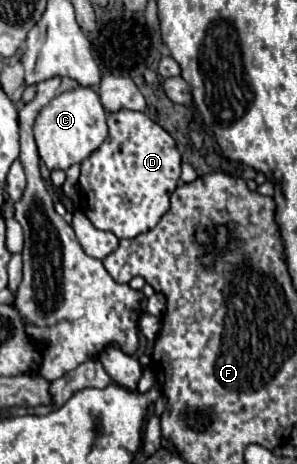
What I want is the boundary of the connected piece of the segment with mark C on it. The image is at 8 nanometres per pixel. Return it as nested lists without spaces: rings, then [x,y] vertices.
[[[74,88],[50,100],[34,122],[34,140],[40,160],[48,170],[68,170],[72,164],[82,164],[108,136],[106,112],[98,94],[92,88]]]

